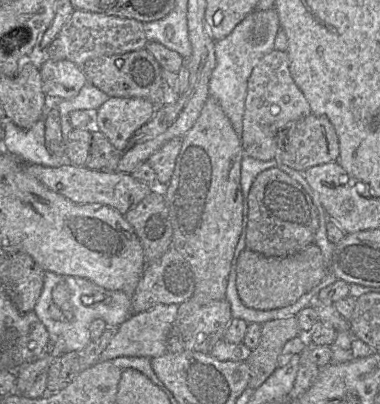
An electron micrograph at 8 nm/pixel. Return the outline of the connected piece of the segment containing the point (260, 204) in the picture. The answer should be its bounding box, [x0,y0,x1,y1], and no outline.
[245,168,319,257]

